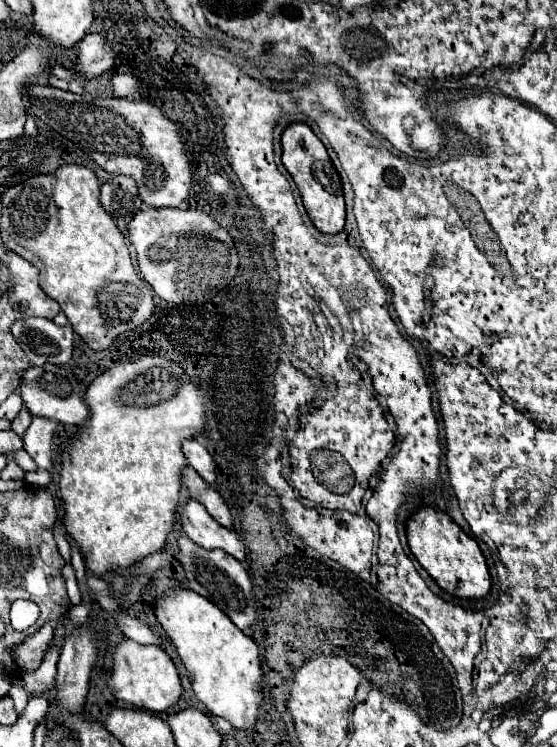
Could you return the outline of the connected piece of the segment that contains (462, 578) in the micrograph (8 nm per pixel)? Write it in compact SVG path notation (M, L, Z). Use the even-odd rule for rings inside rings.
M419 507L407 519L407 543L421 567L443 591L463 599L479 599L489 593L491 577L477 541L471 539L447 513L433 507Z

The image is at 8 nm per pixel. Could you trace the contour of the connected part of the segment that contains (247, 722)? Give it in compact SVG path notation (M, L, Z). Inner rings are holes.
M183 587L169 589L161 599L155 601L155 617L177 647L177 653L189 671L197 699L213 715L225 717L235 729L251 729L263 701L263 673L255 641L239 631L217 605Z

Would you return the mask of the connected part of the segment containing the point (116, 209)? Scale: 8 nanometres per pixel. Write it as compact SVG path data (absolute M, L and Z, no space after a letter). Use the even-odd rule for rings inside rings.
M125 175L113 177L109 183L101 185L99 203L109 215L113 215L115 219L123 219L125 223L129 223L143 205L139 203L135 181L127 179Z

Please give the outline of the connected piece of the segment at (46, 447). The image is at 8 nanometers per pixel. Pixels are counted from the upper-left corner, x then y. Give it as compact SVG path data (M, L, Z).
M33 417L29 429L23 435L23 449L31 455L39 469L51 467L51 439L57 429L57 423L43 417Z

